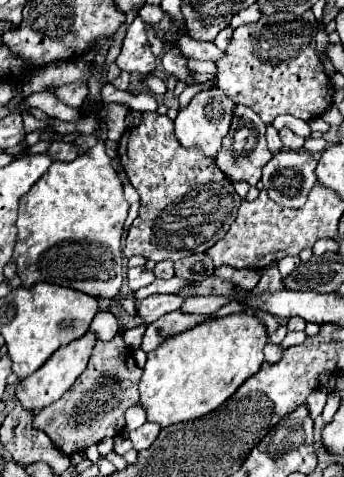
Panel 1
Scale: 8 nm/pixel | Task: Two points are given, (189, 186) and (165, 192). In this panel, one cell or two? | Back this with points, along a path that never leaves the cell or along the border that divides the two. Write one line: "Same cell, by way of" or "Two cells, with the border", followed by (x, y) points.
Same cell, by way of (177, 190)

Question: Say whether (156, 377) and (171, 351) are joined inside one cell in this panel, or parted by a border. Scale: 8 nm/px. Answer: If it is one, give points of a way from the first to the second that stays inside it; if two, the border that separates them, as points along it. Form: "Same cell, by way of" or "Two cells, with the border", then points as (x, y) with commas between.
Same cell, by way of (165, 364)

